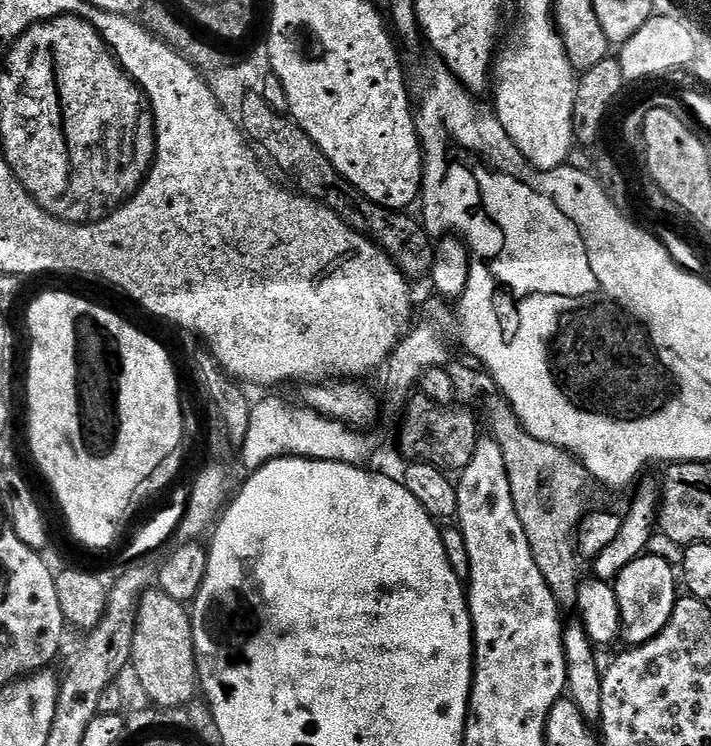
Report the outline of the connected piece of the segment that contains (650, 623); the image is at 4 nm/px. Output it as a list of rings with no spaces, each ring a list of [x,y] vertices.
[[[645,554],[625,566],[617,576],[614,587],[622,602],[632,603],[632,624],[625,629],[625,637],[632,638],[631,645],[640,647],[655,639],[672,620],[676,601],[680,598],[676,593],[678,576],[674,574],[671,564],[660,556]]]

